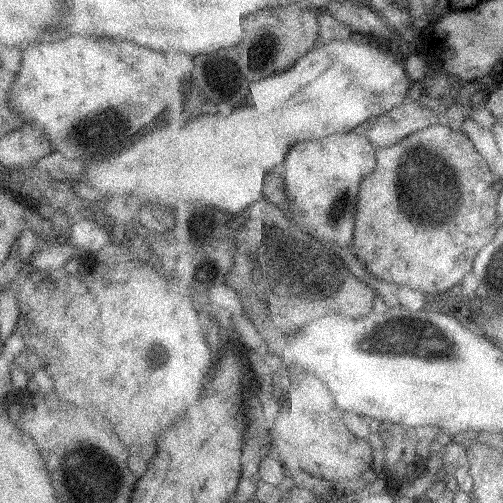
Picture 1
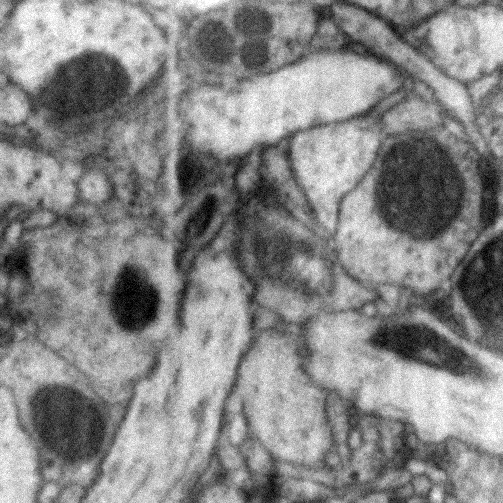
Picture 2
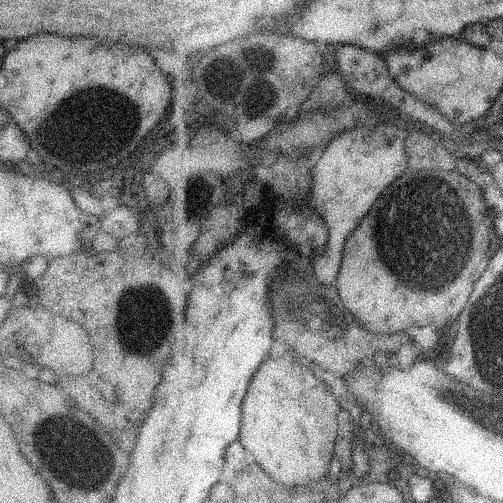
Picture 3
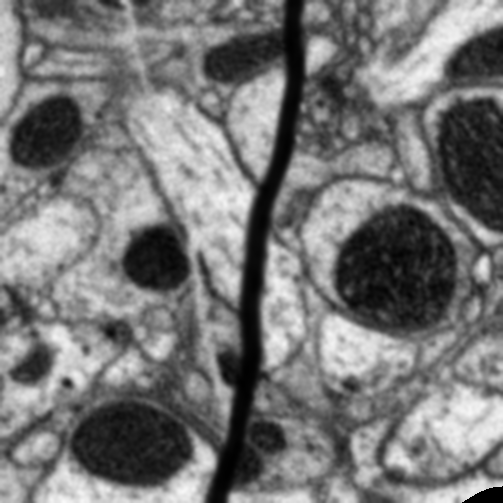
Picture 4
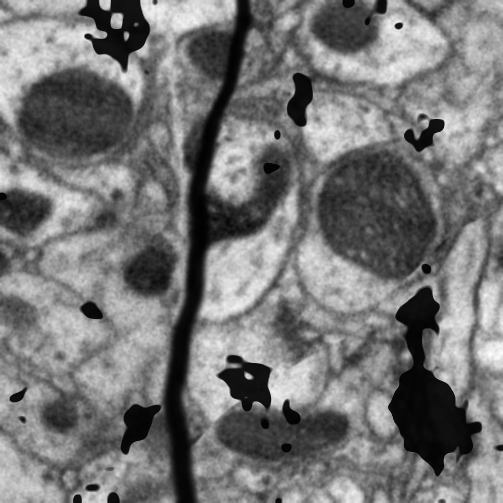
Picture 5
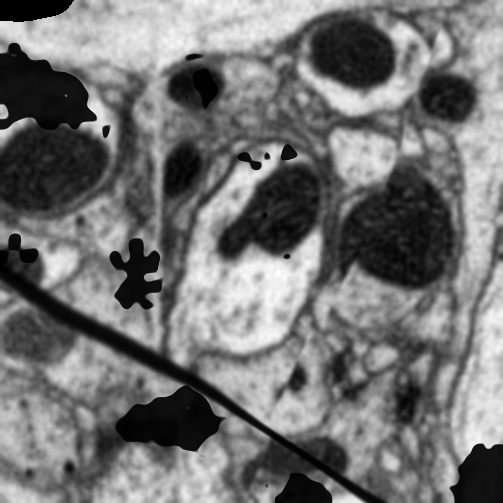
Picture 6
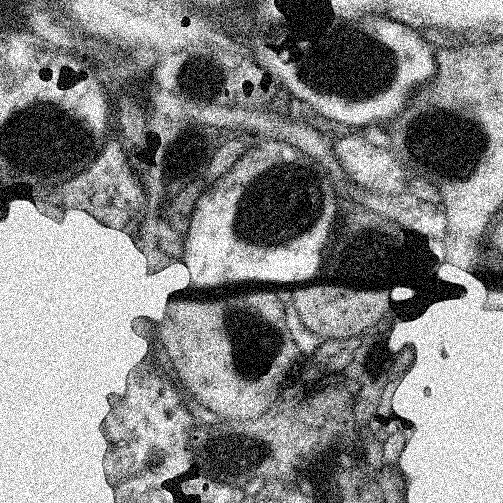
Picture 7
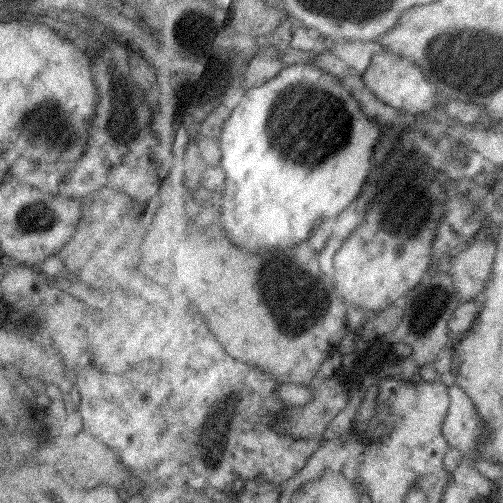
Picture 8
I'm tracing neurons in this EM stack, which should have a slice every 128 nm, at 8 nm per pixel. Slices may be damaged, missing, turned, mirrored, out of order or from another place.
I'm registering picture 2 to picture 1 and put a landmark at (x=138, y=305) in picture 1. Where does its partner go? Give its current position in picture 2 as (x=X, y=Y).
(x=123, y=263)

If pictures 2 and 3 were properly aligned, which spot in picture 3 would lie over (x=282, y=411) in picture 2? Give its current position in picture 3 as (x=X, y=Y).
(x=288, y=449)

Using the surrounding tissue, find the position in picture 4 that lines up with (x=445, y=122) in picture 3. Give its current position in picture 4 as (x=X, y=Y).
(x=453, y=378)

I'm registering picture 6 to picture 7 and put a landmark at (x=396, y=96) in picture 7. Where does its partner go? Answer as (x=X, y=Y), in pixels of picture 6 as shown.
(x=391, y=78)

